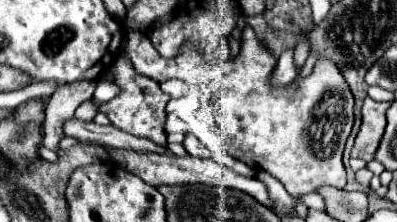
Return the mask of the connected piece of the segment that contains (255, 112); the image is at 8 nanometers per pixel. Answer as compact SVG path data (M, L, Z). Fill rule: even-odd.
M244 30L244 44L240 54L234 60L222 60L222 62L216 62L214 66L208 64L206 60L198 60L202 54L192 44L186 44L182 52L174 58L162 58L144 32L128 32L126 44L124 44L124 56L132 62L138 74L161 82L164 93L170 94L170 100L166 106L165 131L186 135L183 145L190 156L210 158L226 168L230 168L232 160L246 162L252 170L256 170L256 174L260 170L272 174L296 198L302 194L314 192L318 186L326 186L326 184L336 188L346 186L346 168L342 164L342 152L344 152L344 142L354 124L354 114L352 114L354 98L338 66L332 60L320 58L312 74L292 86L270 88L268 78L276 66L276 60L256 40L252 30ZM320 114L328 114L328 116L336 114L336 118L320 120Z

